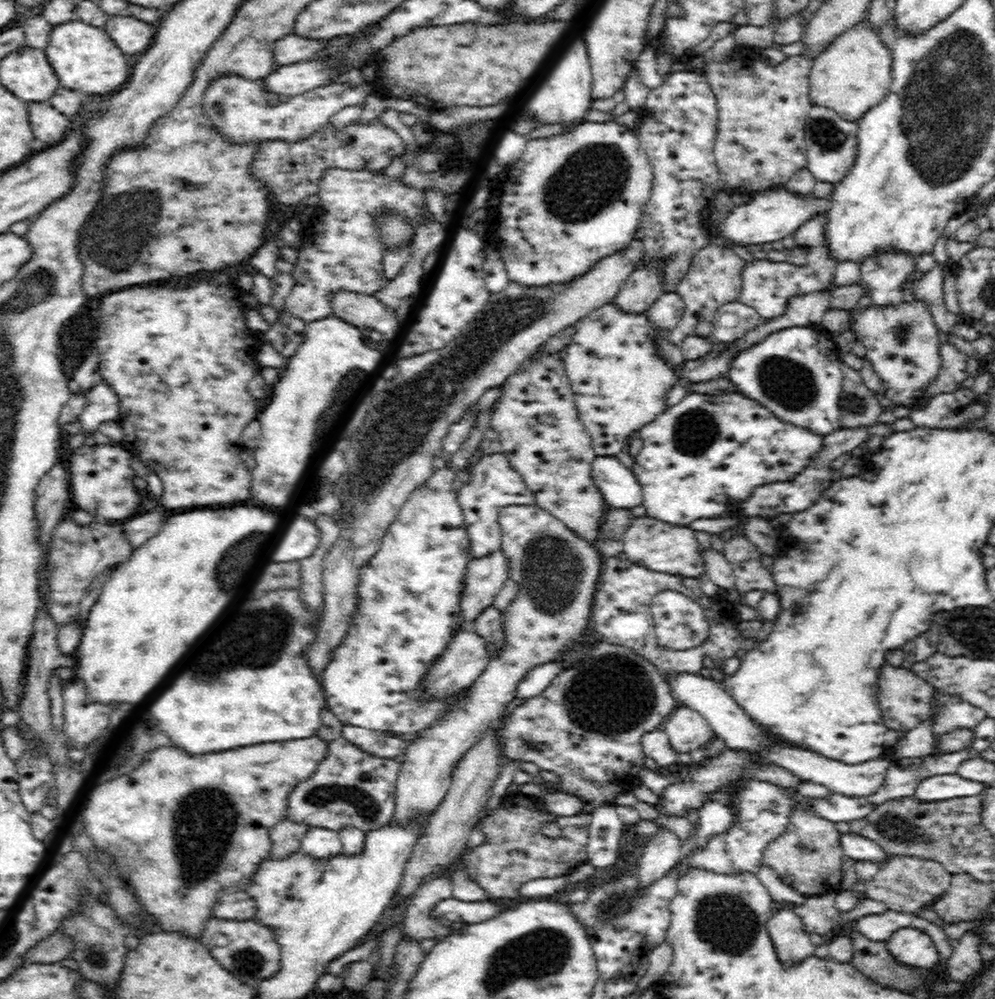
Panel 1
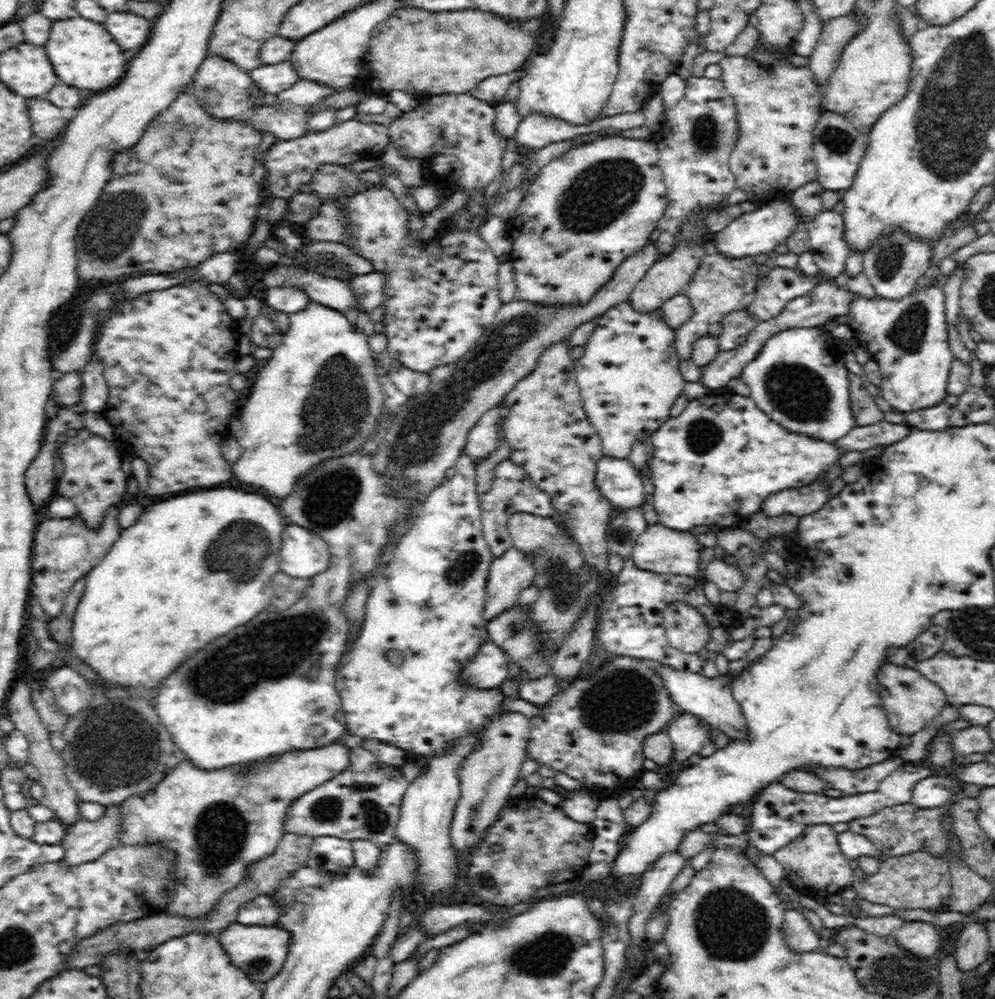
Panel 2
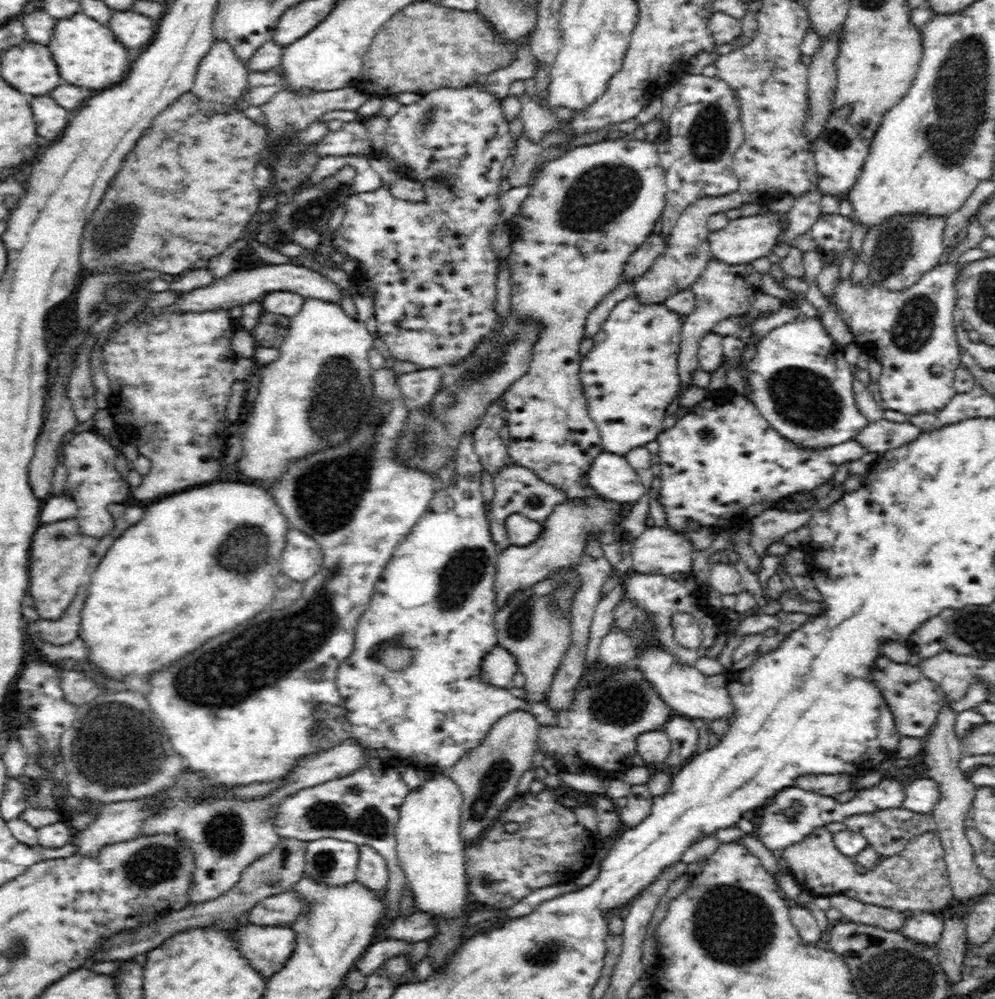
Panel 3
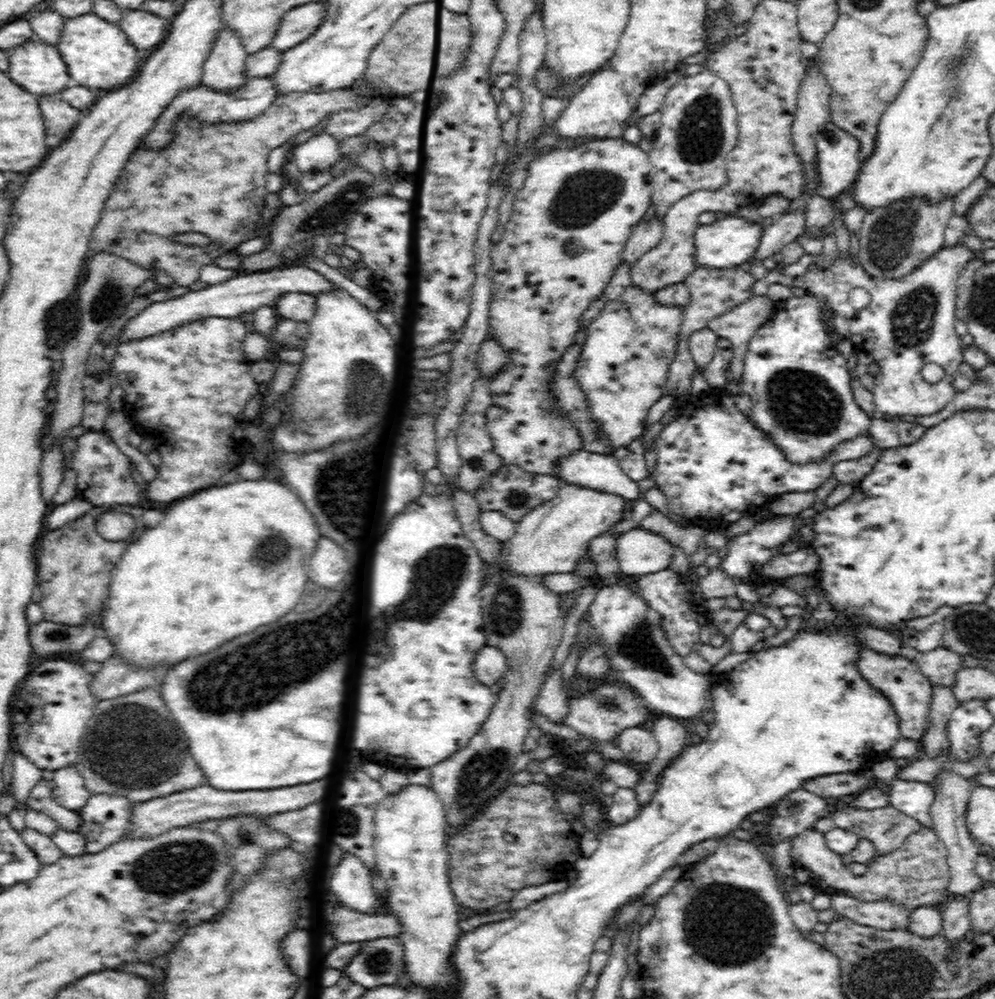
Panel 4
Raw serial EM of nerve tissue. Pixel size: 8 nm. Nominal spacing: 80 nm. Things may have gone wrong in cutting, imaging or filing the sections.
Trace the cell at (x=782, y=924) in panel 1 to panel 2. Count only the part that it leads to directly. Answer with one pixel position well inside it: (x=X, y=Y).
(x=800, y=935)

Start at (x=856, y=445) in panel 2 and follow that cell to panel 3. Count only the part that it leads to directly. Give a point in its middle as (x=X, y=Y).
(x=880, y=436)

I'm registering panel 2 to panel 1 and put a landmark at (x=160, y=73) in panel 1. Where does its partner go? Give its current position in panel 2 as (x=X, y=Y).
(x=153, y=69)

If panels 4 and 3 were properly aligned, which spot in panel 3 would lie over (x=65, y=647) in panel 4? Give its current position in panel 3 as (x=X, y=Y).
(x=52, y=645)

